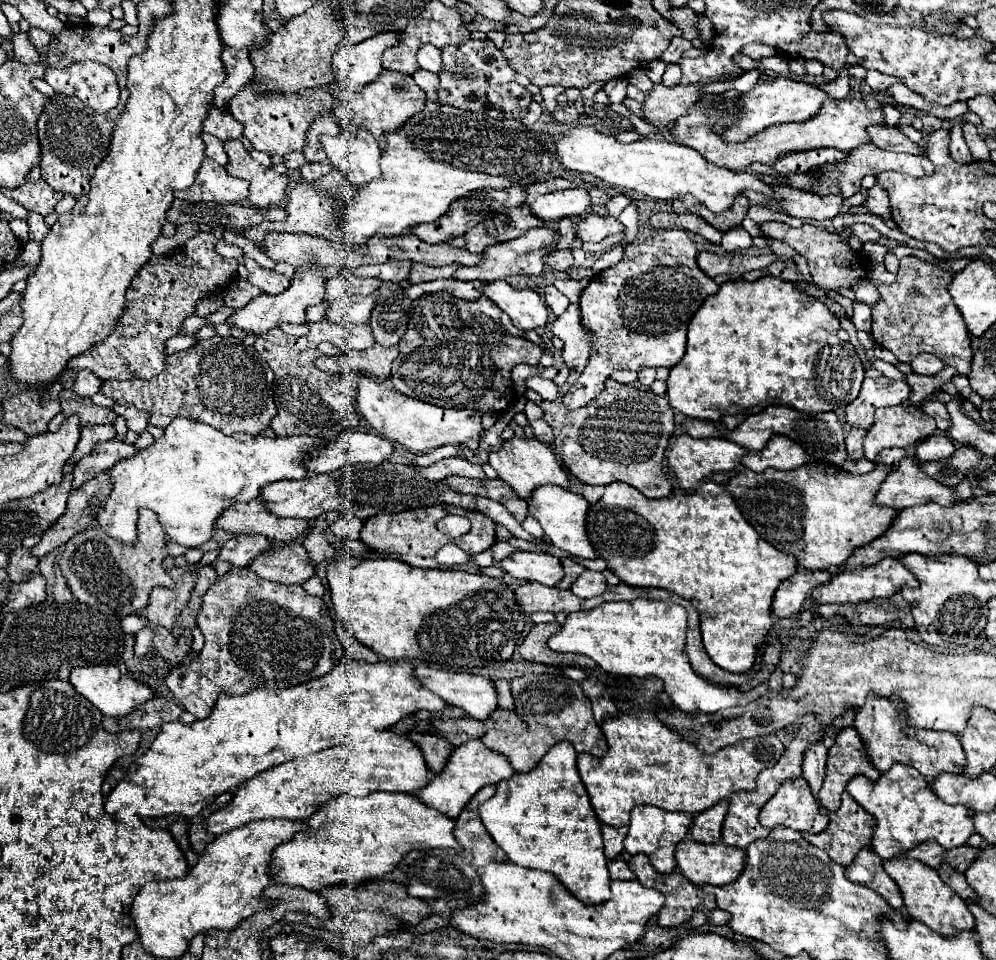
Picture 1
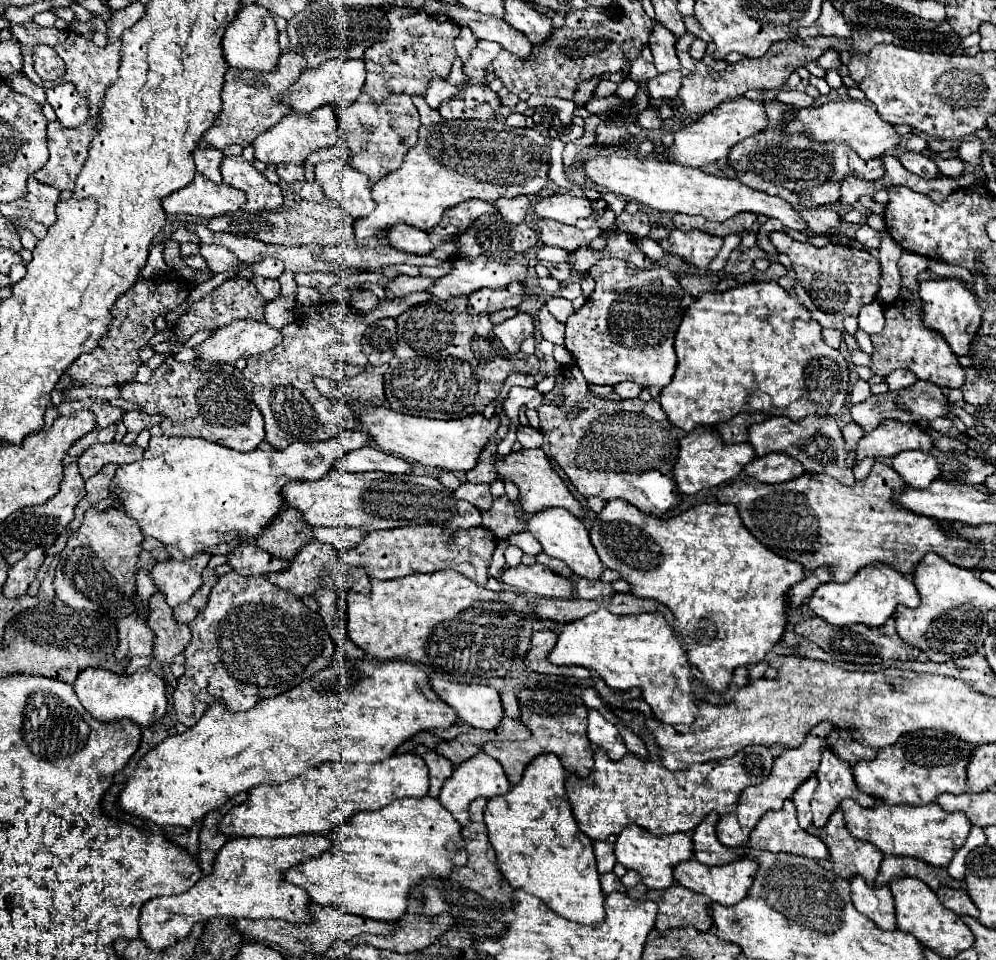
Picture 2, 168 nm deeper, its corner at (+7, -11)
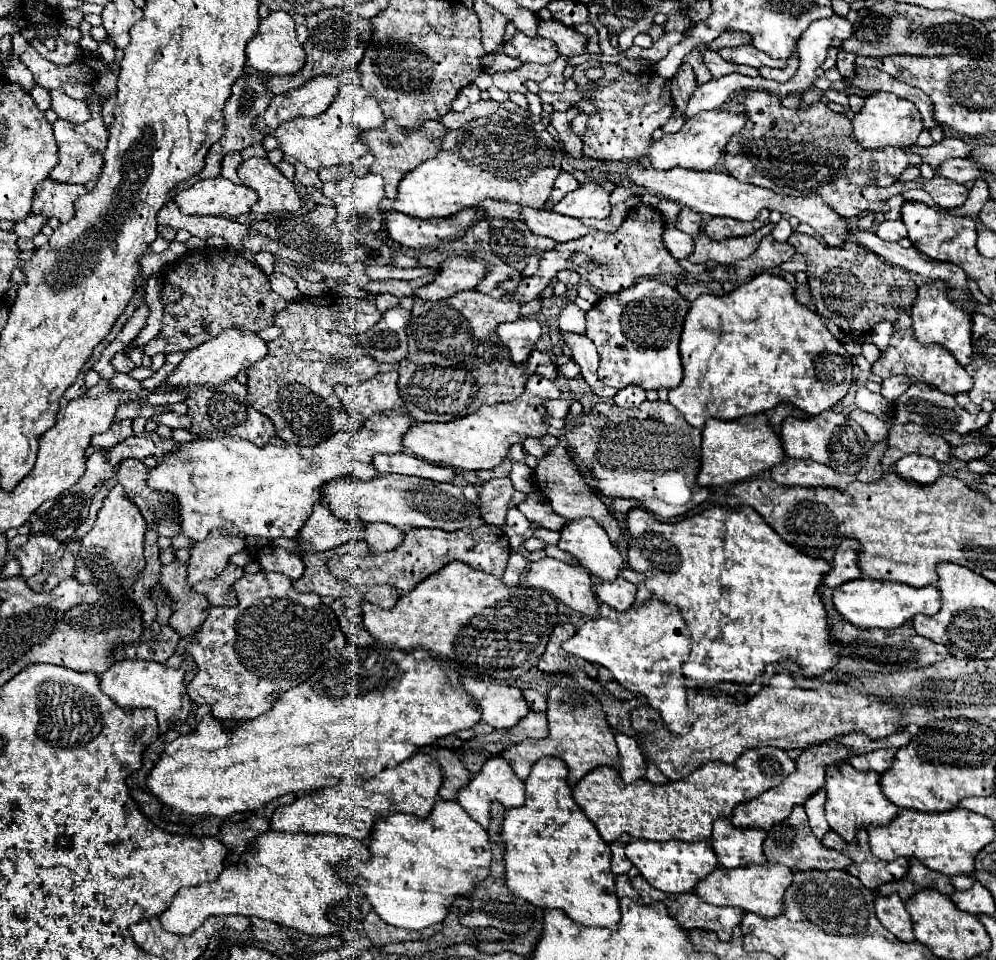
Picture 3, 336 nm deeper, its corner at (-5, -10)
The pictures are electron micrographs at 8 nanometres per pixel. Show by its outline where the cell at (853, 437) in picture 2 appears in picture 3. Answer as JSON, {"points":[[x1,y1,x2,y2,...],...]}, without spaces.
{"points":[[853,410,849,416,863,426,863,430,869,434,869,438,873,438,873,442,879,442,879,440,887,438,889,426,885,422,881,422,877,416,873,416,869,412,863,412,863,410]]}

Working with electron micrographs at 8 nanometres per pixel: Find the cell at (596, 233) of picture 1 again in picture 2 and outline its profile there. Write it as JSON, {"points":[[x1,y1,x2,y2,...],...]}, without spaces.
{"points":[[541,219,539,221,539,237,545,245,549,247,561,247,567,253,577,251,577,247,589,245,597,235,601,235,601,229,593,227,593,229,577,229,573,225,565,225,565,223,557,223,551,219]]}

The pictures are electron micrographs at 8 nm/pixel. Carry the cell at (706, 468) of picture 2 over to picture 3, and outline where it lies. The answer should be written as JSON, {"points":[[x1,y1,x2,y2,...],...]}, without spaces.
{"points":[[765,414,745,416,735,422,711,418,703,428,703,464,697,476,699,486,721,486,725,482,739,482,751,478,759,472,771,470,773,466,785,462,785,452,781,450,779,434,769,426]]}

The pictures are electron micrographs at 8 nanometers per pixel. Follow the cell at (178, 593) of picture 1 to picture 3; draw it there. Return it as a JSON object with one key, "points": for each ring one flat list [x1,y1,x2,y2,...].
{"points":[[209,534,203,542,197,542,191,550,189,558,189,584,201,582,207,578,217,578,229,558,245,548,243,536,227,536,227,534]]}

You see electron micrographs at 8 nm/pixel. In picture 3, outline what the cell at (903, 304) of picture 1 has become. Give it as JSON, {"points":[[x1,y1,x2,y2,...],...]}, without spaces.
{"points":[[913,328,901,330,897,334,891,336,889,348,885,350,885,354,873,364,873,374,881,376,881,378,889,378,895,374,903,374,909,376,911,382,923,382,927,386,933,386,945,394,961,394,961,392,969,392,973,386,971,376,965,372,965,368,961,368,959,362,955,362,953,354,949,354,949,350,941,348,941,346,923,346,913,338]]}

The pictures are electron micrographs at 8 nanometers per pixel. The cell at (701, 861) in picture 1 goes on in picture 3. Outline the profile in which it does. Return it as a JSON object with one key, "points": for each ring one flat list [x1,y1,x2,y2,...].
{"points":[[763,864,763,866,743,866,743,868,717,868,705,880,699,882,697,894,713,906,735,906,743,912,753,912,763,918,775,918,783,912,783,896,791,886,793,872,781,864]]}

